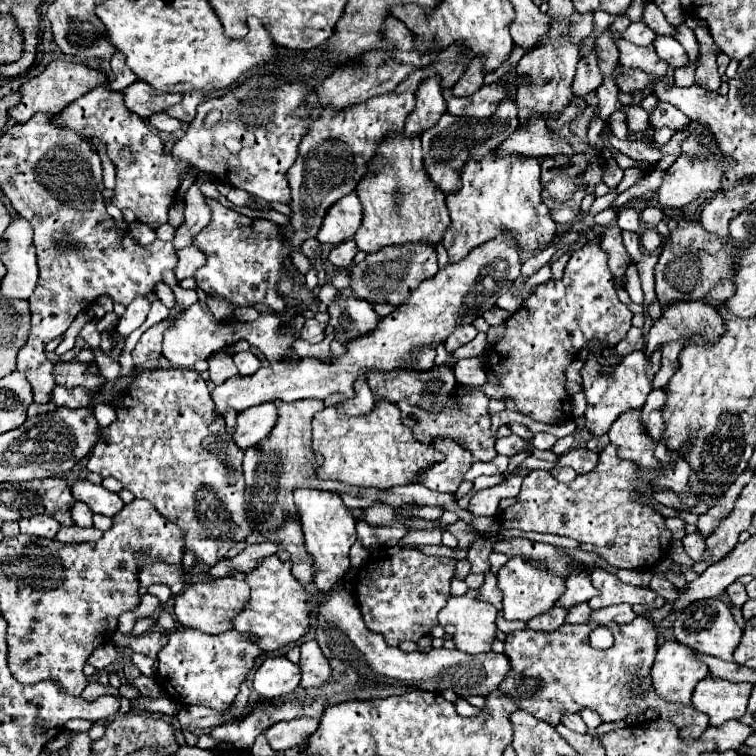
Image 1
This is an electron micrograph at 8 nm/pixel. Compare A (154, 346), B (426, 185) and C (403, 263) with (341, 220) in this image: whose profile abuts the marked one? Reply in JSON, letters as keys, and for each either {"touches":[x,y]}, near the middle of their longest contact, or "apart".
{"A":"apart","B":{"touches":[361,213]},"C":"apart"}

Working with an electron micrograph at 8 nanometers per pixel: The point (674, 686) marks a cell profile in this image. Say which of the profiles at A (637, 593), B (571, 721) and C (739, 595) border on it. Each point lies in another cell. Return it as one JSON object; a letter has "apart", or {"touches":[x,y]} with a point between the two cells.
{"A":"apart","B":"apart","C":"apart"}

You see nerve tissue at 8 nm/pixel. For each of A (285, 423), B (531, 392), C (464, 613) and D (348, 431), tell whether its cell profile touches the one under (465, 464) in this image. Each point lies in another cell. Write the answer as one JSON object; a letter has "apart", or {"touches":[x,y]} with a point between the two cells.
{"A":"apart","B":"apart","C":"apart","D":{"touches":[433,464]}}

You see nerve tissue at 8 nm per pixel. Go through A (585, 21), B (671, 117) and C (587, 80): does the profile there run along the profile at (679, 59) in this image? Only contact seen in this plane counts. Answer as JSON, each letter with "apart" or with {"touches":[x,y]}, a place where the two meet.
{"A":"apart","B":"apart","C":"apart"}

